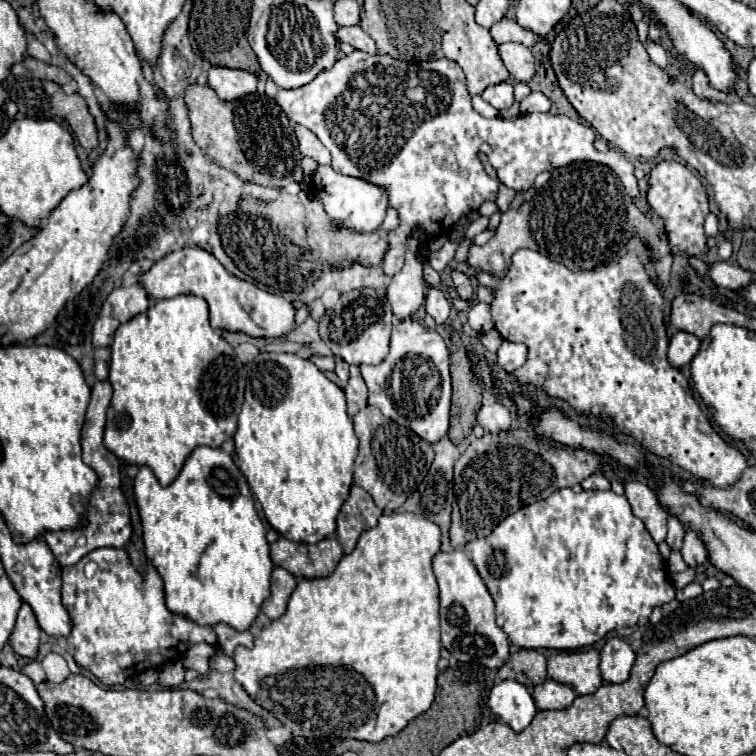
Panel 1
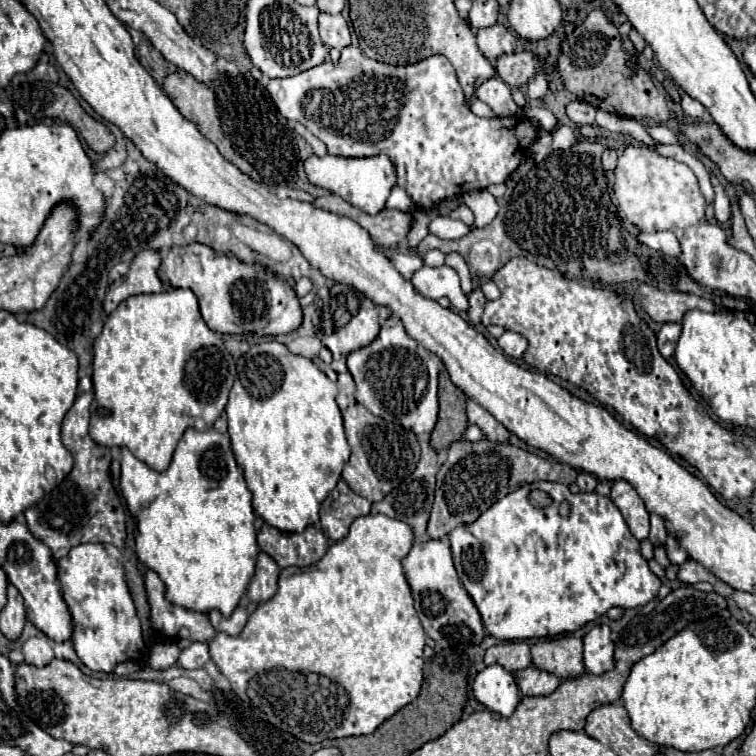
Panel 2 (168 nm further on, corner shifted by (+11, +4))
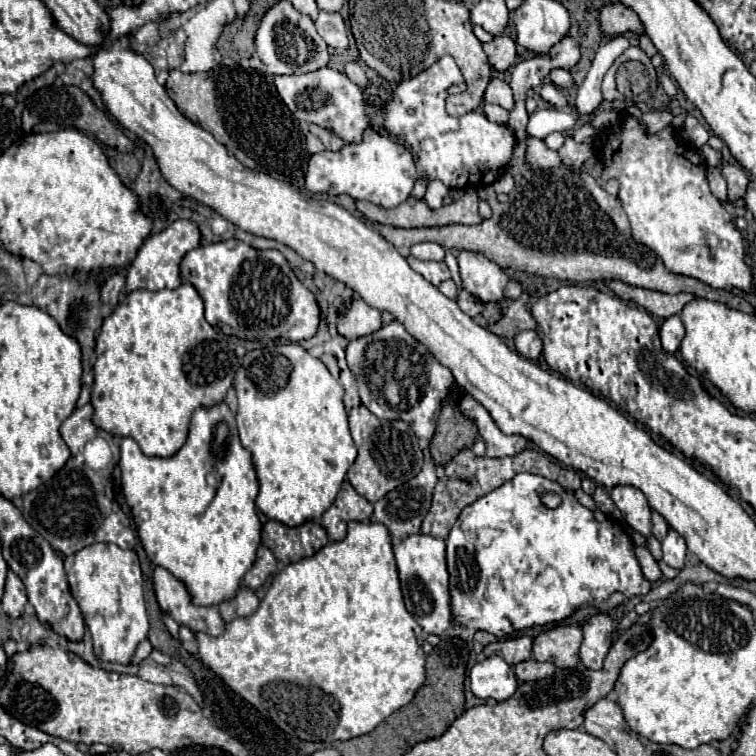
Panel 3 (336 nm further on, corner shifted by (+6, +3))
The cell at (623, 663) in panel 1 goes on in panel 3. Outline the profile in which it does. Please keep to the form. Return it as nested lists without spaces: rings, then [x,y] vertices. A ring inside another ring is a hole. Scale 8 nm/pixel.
[[[596,614],[584,620],[580,662],[586,668],[592,668],[592,670],[602,668],[602,662],[612,646],[612,630],[614,630],[614,620],[608,614]]]

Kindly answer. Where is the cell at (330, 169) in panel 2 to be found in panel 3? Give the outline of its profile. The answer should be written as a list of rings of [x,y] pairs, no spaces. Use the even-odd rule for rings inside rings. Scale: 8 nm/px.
[[[366,128],[366,134],[356,144],[346,144],[338,152],[318,152],[310,156],[306,172],[306,190],[314,194],[348,194],[354,200],[368,200],[382,208],[394,208],[402,204],[416,182],[416,164],[412,154],[390,136],[378,134],[374,128]]]

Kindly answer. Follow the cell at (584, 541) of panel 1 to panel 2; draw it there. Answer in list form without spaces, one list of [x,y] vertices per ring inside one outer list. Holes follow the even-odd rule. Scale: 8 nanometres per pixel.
[[[537,481],[523,485],[519,491],[509,493],[505,499],[491,505],[475,523],[453,529],[449,539],[461,583],[477,605],[483,627],[499,641],[523,641],[573,633],[589,621],[605,615],[611,607],[633,609],[647,605],[661,587],[659,577],[651,573],[639,551],[639,541],[629,531],[617,505],[595,491],[571,493],[563,483]],[[533,489],[545,491],[551,497],[551,505],[531,505],[529,493]],[[563,501],[571,505],[567,517],[559,515],[559,505]]]

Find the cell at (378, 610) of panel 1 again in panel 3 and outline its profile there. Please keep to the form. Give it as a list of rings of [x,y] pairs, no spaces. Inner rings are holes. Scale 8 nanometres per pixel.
[[[350,522],[348,524],[348,534],[340,542],[330,542],[326,548],[318,550],[314,556],[288,564],[282,572],[278,572],[272,580],[270,590],[266,592],[264,600],[260,602],[260,608],[248,616],[248,618],[234,618],[228,622],[226,632],[222,636],[208,636],[204,632],[196,634],[196,644],[198,644],[198,658],[202,664],[212,670],[216,676],[224,680],[226,686],[230,686],[238,696],[242,696],[246,702],[250,702],[256,710],[264,712],[282,732],[294,734],[300,740],[310,740],[310,742],[336,742],[336,740],[350,740],[362,734],[372,732],[382,720],[386,720],[392,712],[398,708],[406,706],[416,690],[424,682],[424,662],[426,654],[422,650],[424,644],[424,632],[418,626],[418,622],[406,612],[402,592],[400,592],[400,582],[398,582],[398,570],[396,570],[396,560],[392,554],[392,542],[388,530],[378,524],[378,522]]]

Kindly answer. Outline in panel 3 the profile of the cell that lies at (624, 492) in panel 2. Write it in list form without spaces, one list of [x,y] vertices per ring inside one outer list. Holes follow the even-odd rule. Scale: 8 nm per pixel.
[[[614,486],[610,490],[610,498],[616,504],[616,508],[622,512],[628,526],[632,526],[644,538],[648,538],[652,534],[652,522],[650,522],[652,510],[646,502],[646,496],[638,488],[634,488],[634,486]]]

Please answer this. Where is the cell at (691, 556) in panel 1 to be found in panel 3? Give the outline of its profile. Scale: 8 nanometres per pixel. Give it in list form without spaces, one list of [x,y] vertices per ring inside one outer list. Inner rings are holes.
[[[668,530],[666,538],[662,540],[662,560],[672,568],[682,568],[686,558],[686,542],[676,530]]]

